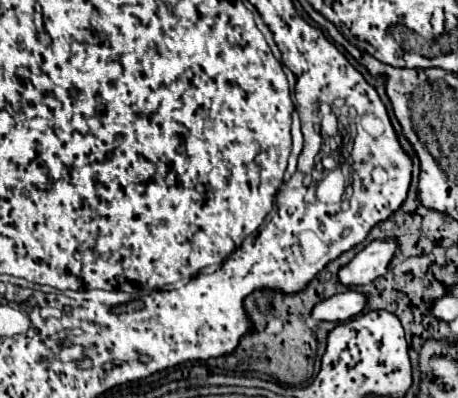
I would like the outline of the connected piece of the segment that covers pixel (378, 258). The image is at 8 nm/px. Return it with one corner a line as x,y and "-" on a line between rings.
393,237
369,243
357,257
339,271
339,281
343,285
367,285
377,277
387,273
389,263
397,255
399,245

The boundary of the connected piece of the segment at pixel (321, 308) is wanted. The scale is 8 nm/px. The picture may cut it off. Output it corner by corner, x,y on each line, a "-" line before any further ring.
345,291
339,295
333,295
313,307
311,317
319,321
349,321
357,313
361,313
367,305
369,297
361,291

